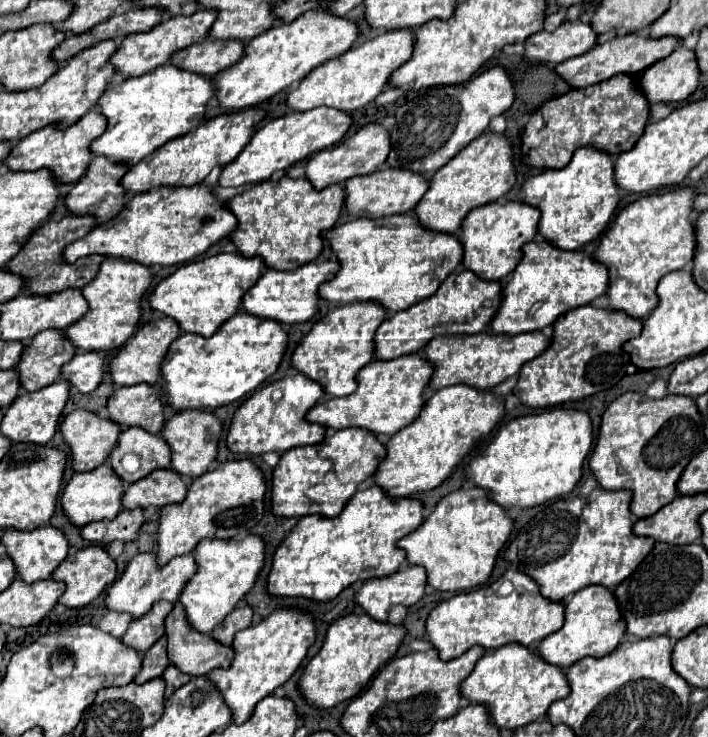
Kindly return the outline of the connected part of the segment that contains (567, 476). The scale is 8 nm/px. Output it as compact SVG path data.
M551 408L539 414L521 416L503 424L497 436L491 440L491 444L483 448L481 454L471 458L465 470L467 470L467 476L477 486L489 490L491 500L497 502L499 506L533 508L547 500L563 498L577 486L577 482L583 476L583 462L589 456L591 448L593 448L593 424L589 414L585 410L573 410L573 408Z

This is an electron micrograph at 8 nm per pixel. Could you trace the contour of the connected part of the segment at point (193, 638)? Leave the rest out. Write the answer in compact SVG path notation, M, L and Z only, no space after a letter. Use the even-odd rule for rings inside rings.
M179 602L171 610L171 614L165 618L165 626L167 626L167 640L169 640L169 644L167 644L169 660L181 672L185 672L189 676L205 676L205 674L209 674L215 668L227 668L227 666L231 666L235 650L231 646L225 646L225 644L217 642L211 634L195 632L189 626L189 620L185 618L185 608Z

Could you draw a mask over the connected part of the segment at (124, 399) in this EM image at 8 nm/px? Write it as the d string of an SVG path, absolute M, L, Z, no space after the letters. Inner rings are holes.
M135 384L131 388L119 388L109 398L109 416L121 426L141 426L151 434L161 434L161 426L165 426L165 402L159 396L159 386L153 384Z

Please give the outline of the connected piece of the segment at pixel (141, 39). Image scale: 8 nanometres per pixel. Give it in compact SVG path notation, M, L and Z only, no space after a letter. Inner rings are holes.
M197 10L193 16L173 16L167 22L161 22L159 26L155 26L149 32L129 34L123 40L123 44L119 46L119 50L111 56L113 58L113 66L117 68L117 72L125 74L127 78L153 72L155 68L167 64L175 52L179 52L179 50L183 50L183 48L207 38L215 18L217 18L217 10Z

